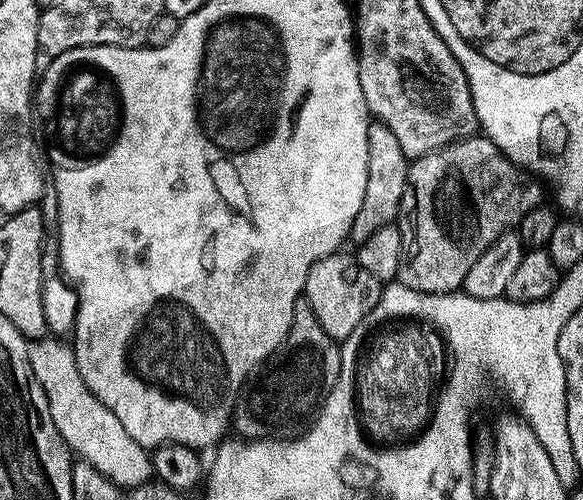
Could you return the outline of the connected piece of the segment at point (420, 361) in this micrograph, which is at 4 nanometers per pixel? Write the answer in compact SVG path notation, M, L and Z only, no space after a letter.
M394 319L389 324L394 328L394 333L386 330L386 339L392 341L392 337L394 337L394 345L386 345L386 351L378 353L382 367L388 365L388 377L378 387L376 385L368 387L366 393L356 391L356 405L360 410L360 421L369 440L382 447L397 447L415 440L426 428L428 418L432 413L432 402L439 392L440 382L448 369L448 354L439 334L429 324L419 323L414 319Z

